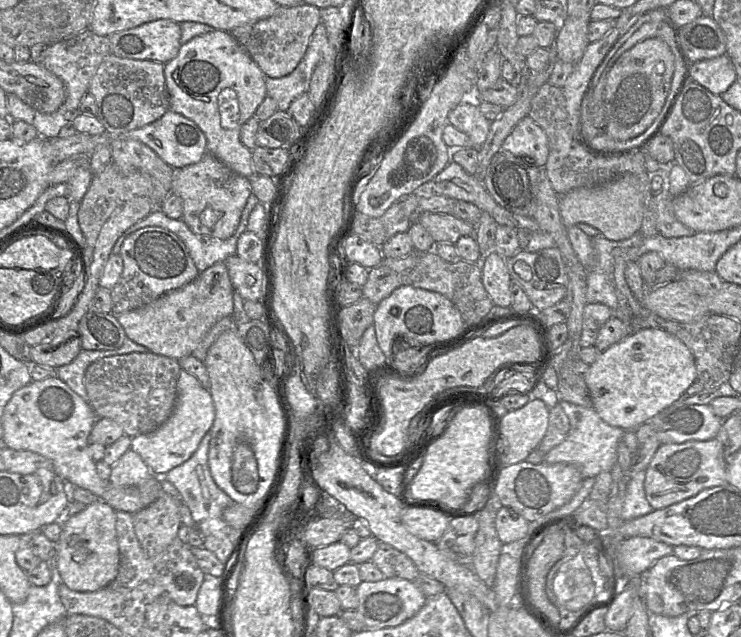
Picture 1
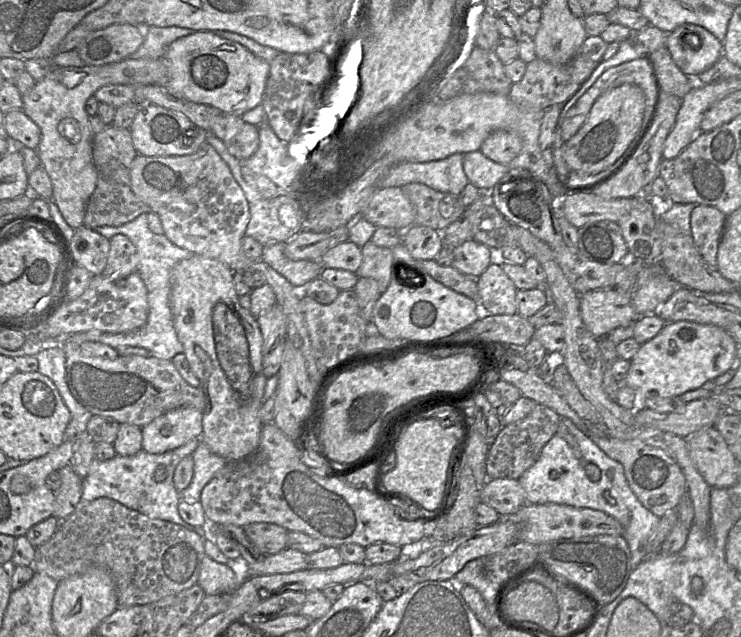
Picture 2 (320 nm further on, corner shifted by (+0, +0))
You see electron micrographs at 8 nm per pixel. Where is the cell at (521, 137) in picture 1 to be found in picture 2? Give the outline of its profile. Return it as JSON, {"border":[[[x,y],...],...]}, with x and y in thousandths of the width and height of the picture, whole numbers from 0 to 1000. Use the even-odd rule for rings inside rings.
{"border":[[[668,204],[652,221],[646,237],[673,257],[687,257],[704,234],[703,217],[692,206]]]}

